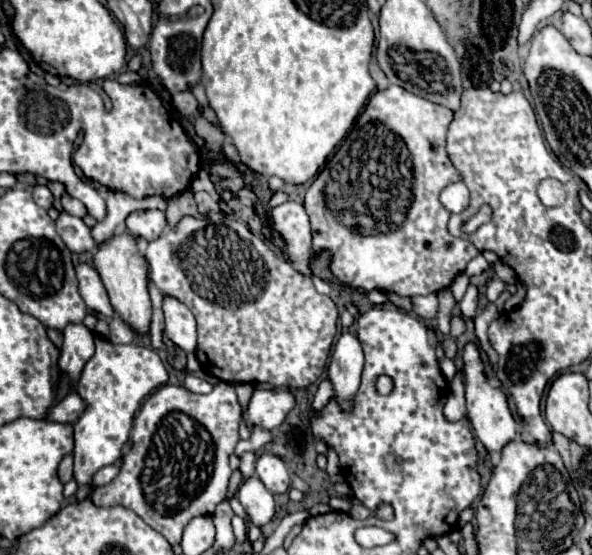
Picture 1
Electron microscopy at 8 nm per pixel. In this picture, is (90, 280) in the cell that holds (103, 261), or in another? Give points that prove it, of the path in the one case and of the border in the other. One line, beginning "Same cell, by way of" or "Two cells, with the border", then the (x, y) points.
Two cells, with the border (93, 266), (98, 275), (100, 275), (100, 279), (108, 292), (110, 303), (117, 314)

